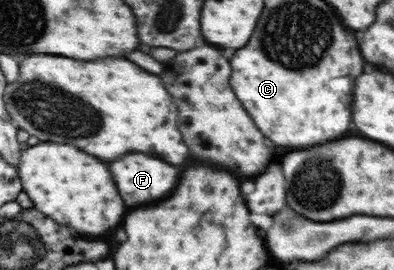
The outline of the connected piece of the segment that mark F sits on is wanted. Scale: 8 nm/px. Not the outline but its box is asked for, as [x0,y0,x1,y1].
[109,153,181,203]

